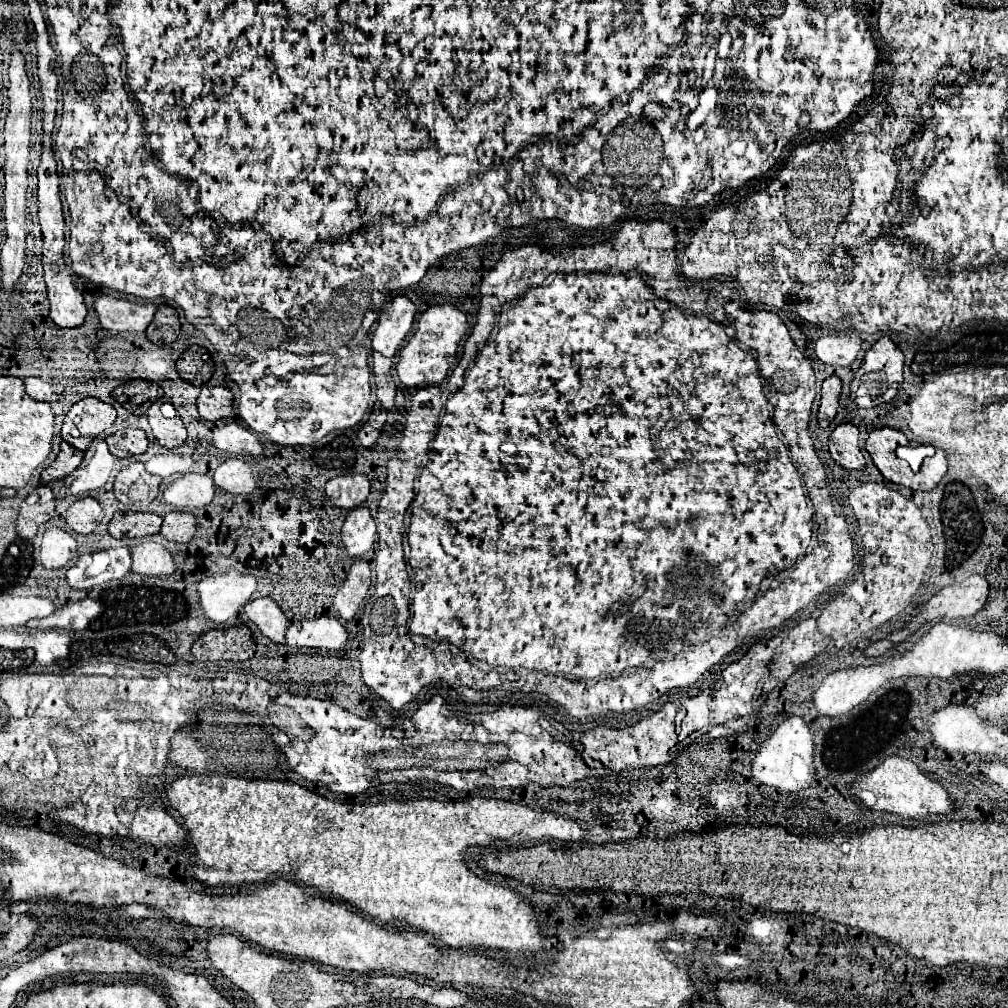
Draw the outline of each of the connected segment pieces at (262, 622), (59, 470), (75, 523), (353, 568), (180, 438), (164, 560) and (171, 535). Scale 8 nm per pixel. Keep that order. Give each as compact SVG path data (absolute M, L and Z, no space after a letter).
M260 597L244 605L244 615L258 625L264 637L274 643L284 643L284 633L288 627L288 619L280 611L280 607L270 597Z
M62 441L58 457L52 461L52 465L48 469L40 471L40 481L44 485L48 485L48 483L52 483L56 479L62 479L62 477L70 475L80 465L82 457L84 457L84 453L80 449L76 449L76 447Z
M86 497L86 499L78 499L74 501L68 511L66 511L66 523L72 531L80 533L80 535L88 535L92 533L100 521L102 521L104 513L102 513L102 507L96 499L92 497Z
M356 559L350 565L350 571L346 571L346 579L338 587L338 593L334 595L330 613L338 615L342 621L350 621L362 607L362 601L368 595L370 583L372 583L372 577L370 577L368 561Z
M162 397L154 403L154 409L148 409L148 421L150 421L150 427L152 427L152 433L156 437L156 441L166 447L166 449L172 449L172 447L178 447L186 441L186 427L182 423L182 419L176 415L174 419L166 419L162 413L160 413L160 407L166 403L168 399Z
M146 541L132 547L132 573L166 577L174 573L174 559L162 545Z
M166 513L160 535L174 543L188 543L196 533L196 517L192 513Z

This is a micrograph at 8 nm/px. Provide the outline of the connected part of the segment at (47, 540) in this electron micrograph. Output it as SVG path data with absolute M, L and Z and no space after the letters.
M48 529L42 537L42 565L46 569L62 569L76 557L76 541L64 529Z

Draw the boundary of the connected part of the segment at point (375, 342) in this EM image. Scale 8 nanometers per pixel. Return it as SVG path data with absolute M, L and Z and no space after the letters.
M396 295L378 317L378 325L370 337L372 349L380 351L384 357L394 357L412 329L414 313L414 303L406 295Z

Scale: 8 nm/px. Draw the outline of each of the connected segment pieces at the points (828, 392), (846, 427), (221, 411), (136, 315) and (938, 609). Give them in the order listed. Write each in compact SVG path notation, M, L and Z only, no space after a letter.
M832 375L822 383L822 399L818 409L820 427L828 427L836 417L836 411L840 407L840 393L842 393L842 381L838 377Z
M854 423L838 425L828 439L830 455L844 469L862 469L864 455L858 447L858 427Z
M204 385L196 405L198 405L200 417L208 421L218 421L232 413L232 403L234 403L234 395L228 387Z
M100 295L94 303L100 325L108 331L132 331L142 333L152 323L156 305L154 303L132 303L126 299L116 299L112 295Z
M972 575L962 583L948 585L940 589L930 601L924 603L918 621L928 623L936 621L936 617L956 619L976 615L988 599L988 581L980 575Z

